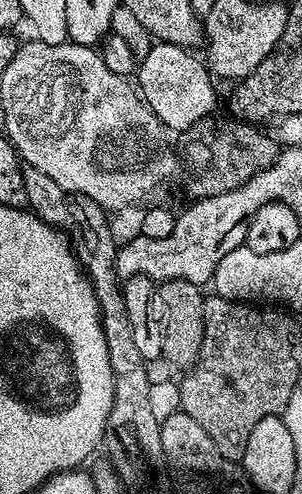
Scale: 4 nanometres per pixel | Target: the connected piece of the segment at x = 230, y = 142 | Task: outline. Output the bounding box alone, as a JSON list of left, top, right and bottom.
[184,119,280,198]

